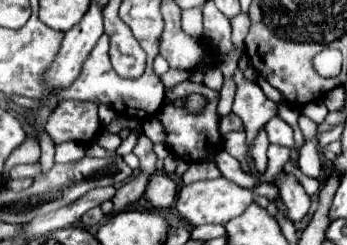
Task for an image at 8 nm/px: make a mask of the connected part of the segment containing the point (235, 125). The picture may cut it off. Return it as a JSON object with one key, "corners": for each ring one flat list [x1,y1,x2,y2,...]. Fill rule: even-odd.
{"corners":[[230,112,228,116,224,116,224,118,220,120,220,134,226,136,228,132,244,132,242,118,238,118,234,112]]}

